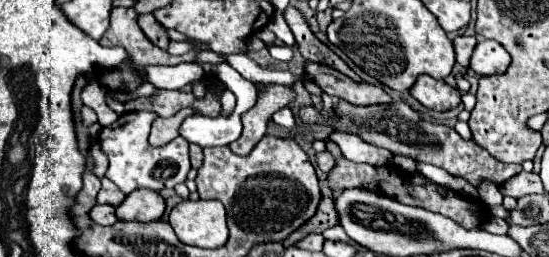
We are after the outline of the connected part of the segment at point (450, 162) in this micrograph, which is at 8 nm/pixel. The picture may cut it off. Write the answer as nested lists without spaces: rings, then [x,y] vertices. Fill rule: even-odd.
[[[347,101],[337,103],[337,119],[329,117],[327,113],[317,111],[315,107],[301,109],[301,119],[305,123],[329,123],[337,131],[349,131],[357,133],[363,141],[389,149],[391,153],[413,157],[415,161],[437,165],[453,175],[465,177],[471,185],[477,185],[479,179],[489,179],[495,185],[501,185],[503,181],[511,179],[513,175],[521,173],[521,165],[507,165],[503,161],[495,161],[483,147],[479,147],[475,141],[465,141],[459,137],[459,133],[451,127],[433,125],[417,117],[417,113],[403,101],[391,101],[389,105],[369,105],[369,107],[357,107]]]

